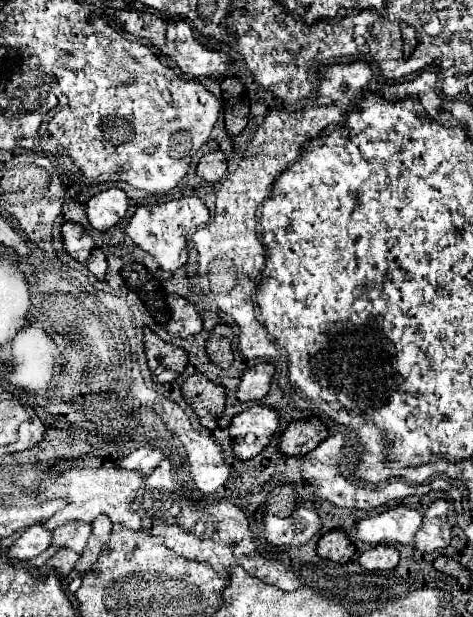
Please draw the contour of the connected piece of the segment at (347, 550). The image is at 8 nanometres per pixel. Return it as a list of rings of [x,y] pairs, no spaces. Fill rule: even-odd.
[[[327,531],[317,543],[317,555],[335,563],[347,563],[355,555],[355,545],[343,531]]]

